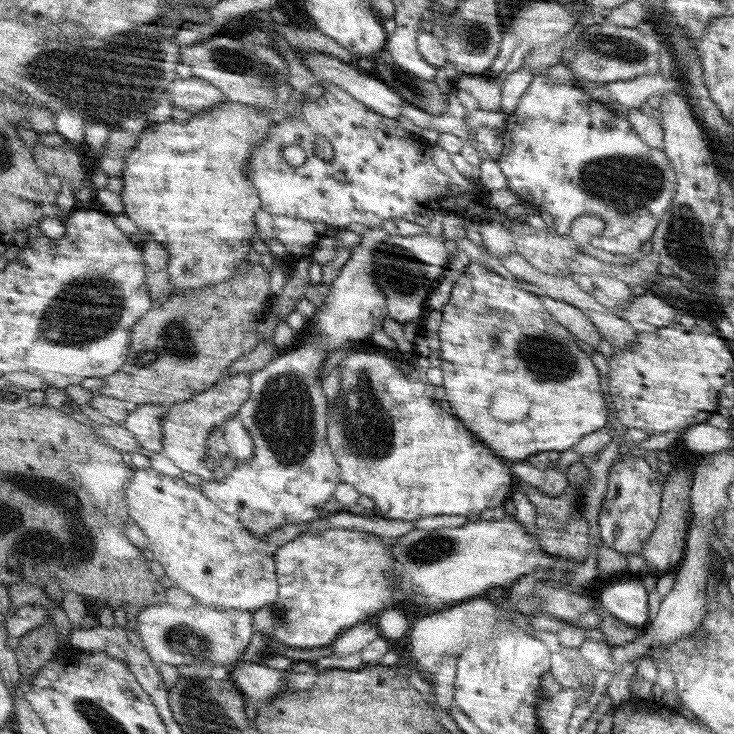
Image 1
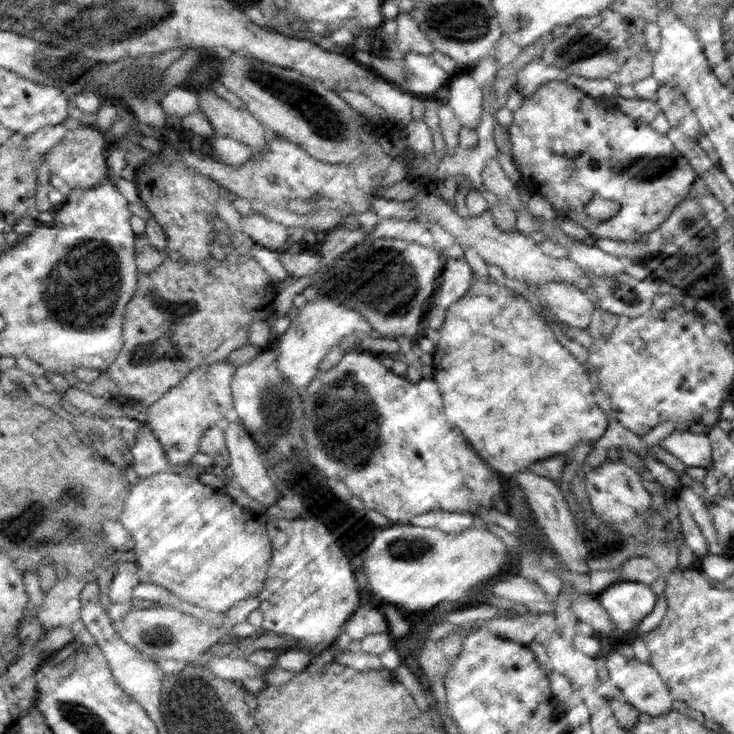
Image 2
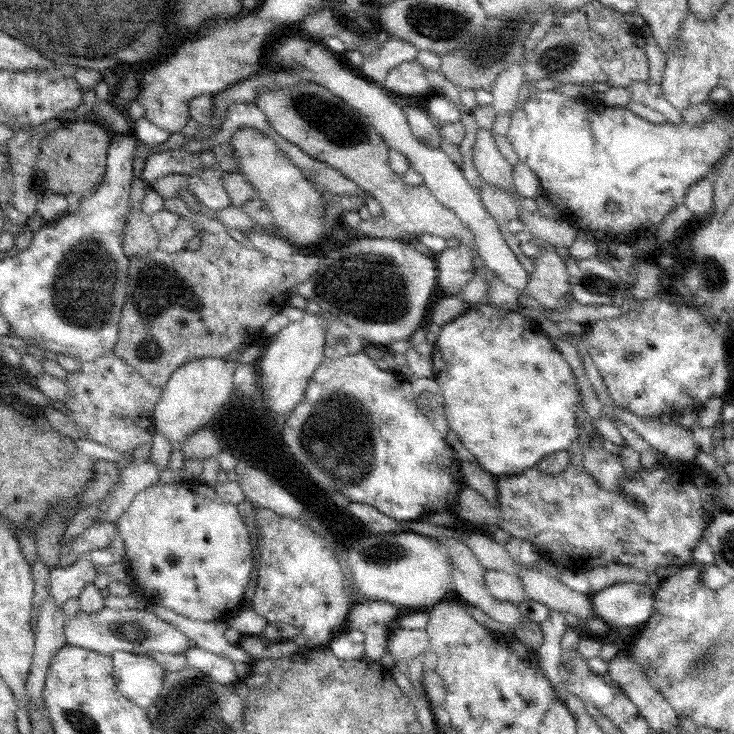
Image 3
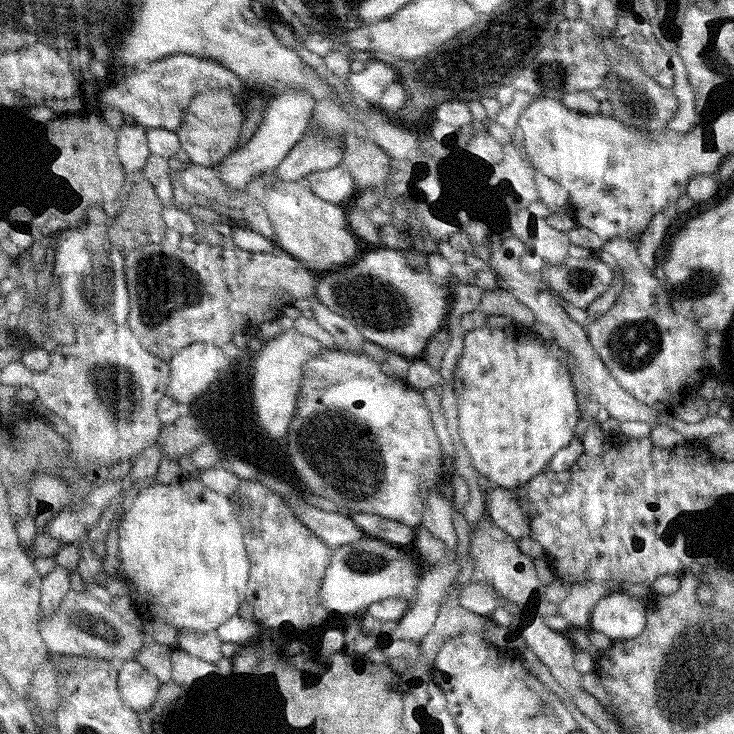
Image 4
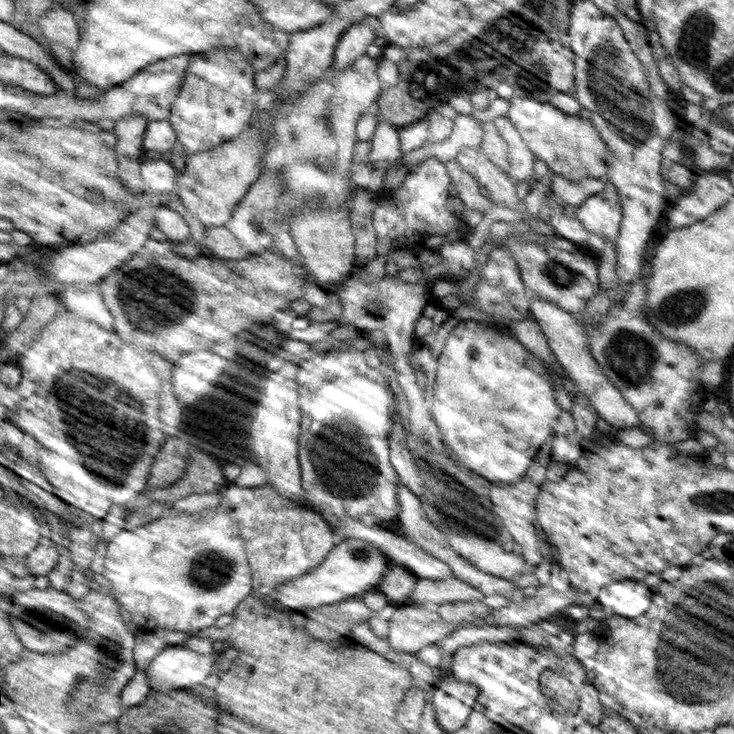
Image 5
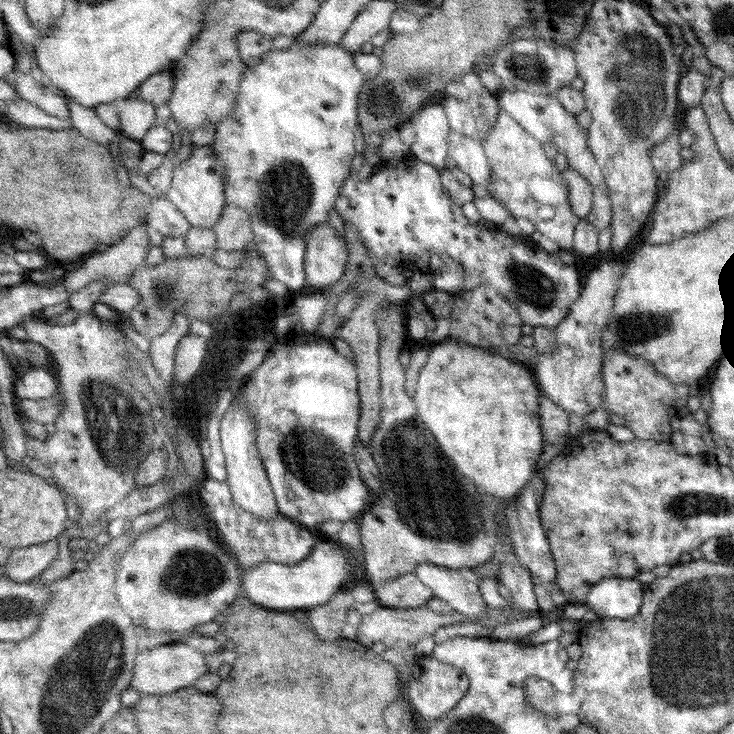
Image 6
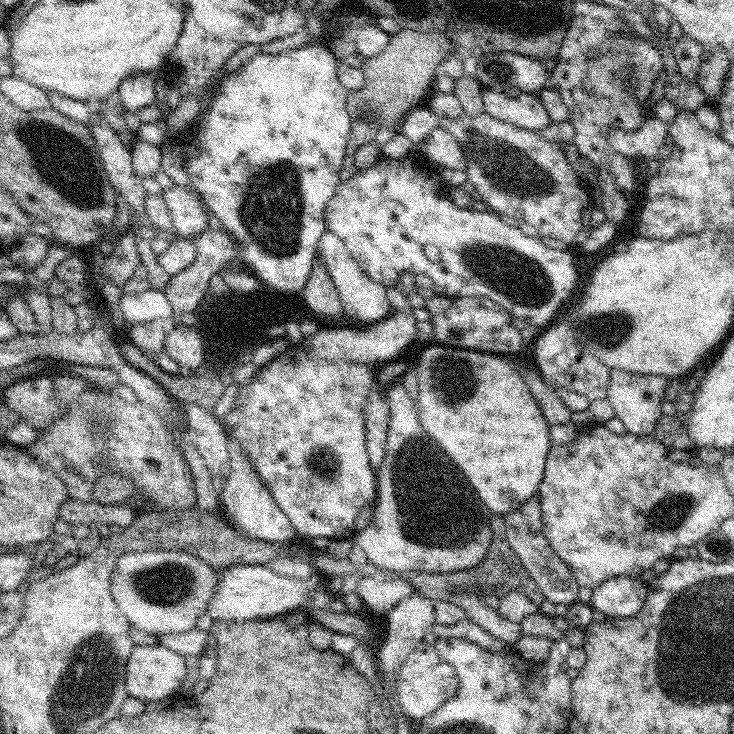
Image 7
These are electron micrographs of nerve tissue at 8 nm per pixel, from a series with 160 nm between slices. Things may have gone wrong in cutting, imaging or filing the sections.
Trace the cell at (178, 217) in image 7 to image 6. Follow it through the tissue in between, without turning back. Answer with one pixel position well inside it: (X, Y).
(201, 184)

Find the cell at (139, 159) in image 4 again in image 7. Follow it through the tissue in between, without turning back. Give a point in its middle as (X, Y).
(138, 92)

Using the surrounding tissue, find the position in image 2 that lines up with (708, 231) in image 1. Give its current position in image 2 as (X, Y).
(715, 215)

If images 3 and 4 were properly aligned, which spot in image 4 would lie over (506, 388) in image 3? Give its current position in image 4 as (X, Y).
(519, 396)

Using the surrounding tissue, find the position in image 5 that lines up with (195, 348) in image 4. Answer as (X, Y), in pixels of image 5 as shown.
(198, 363)

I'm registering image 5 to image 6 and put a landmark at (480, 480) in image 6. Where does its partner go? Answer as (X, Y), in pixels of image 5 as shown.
(487, 482)

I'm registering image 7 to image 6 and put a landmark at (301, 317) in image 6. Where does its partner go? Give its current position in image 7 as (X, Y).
(304, 324)

